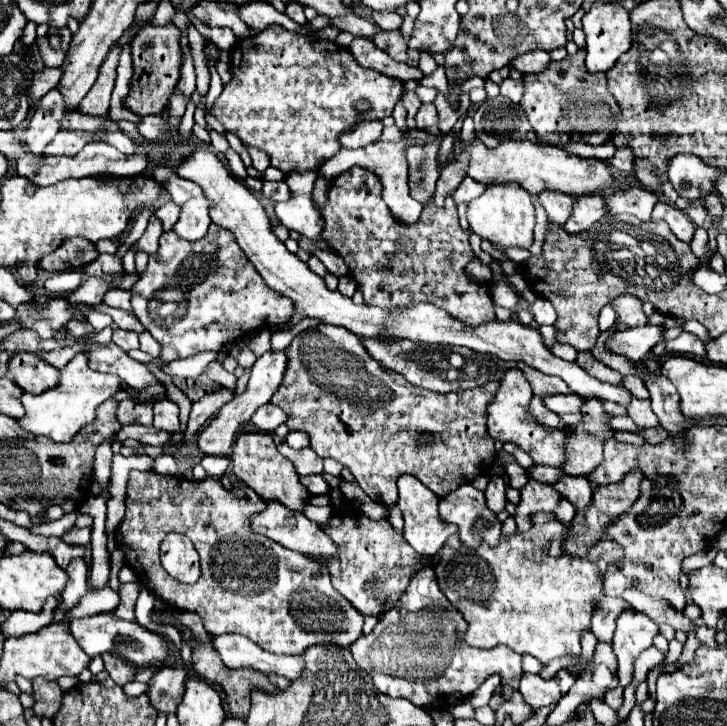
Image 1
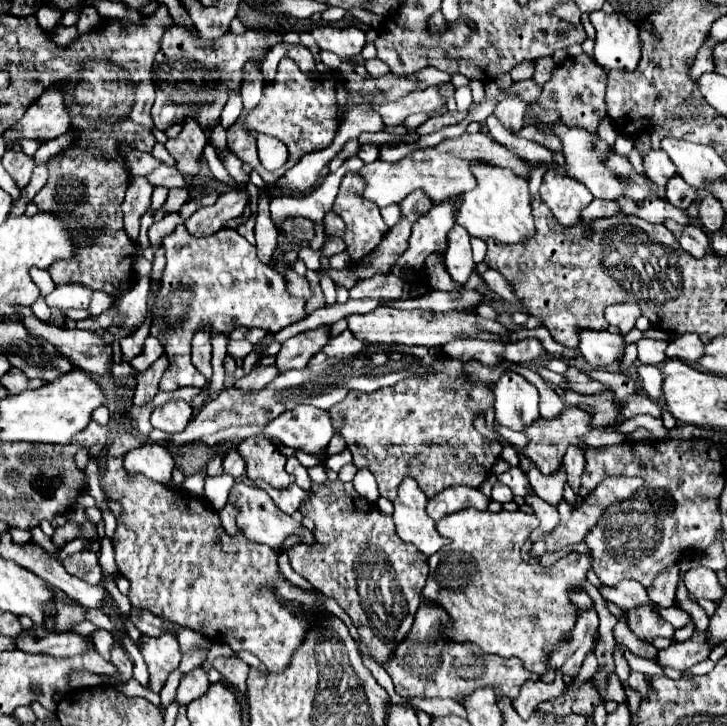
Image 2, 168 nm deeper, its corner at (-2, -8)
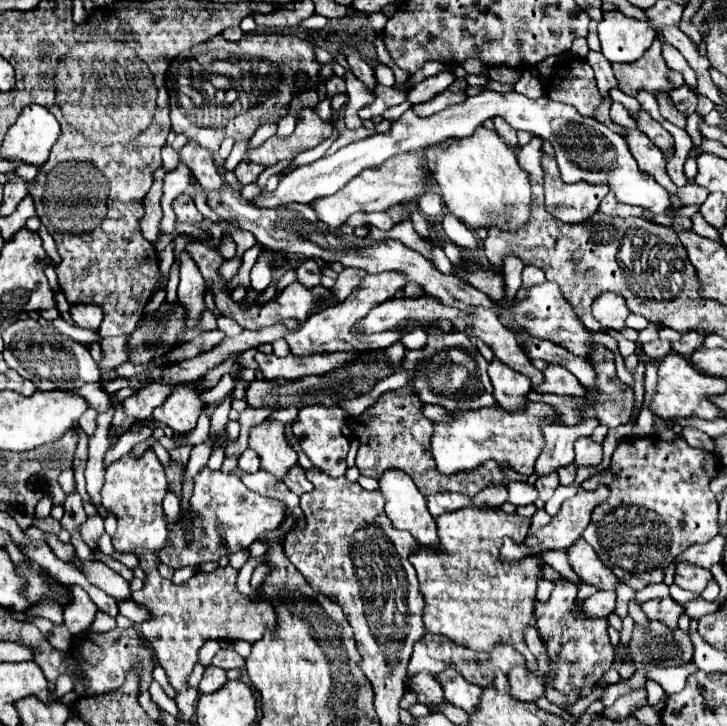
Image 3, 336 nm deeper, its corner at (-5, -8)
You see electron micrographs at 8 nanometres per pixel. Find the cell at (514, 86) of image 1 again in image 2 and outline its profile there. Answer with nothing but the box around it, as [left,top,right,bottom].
[493,98,527,134]

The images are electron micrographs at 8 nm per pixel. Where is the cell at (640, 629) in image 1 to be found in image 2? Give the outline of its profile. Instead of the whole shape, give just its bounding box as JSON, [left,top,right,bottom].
[629,604,675,640]

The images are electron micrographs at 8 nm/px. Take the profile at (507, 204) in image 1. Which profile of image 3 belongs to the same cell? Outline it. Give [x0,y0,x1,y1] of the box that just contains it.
[426,128,530,231]

